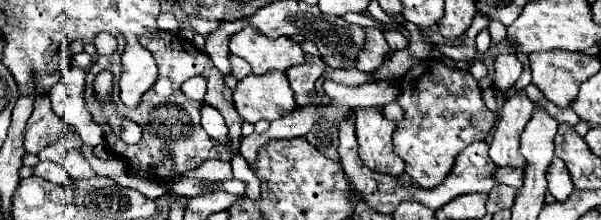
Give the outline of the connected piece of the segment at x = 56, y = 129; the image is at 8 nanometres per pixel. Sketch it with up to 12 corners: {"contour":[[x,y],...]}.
{"contour":[[48,95],[36,97],[26,123],[24,149],[38,153],[72,127],[52,111]]}

